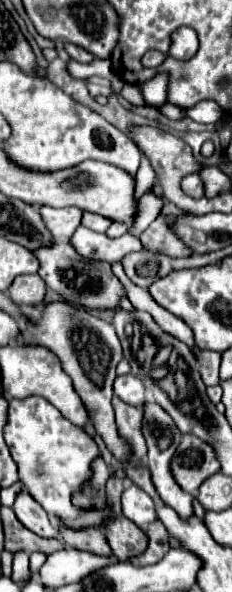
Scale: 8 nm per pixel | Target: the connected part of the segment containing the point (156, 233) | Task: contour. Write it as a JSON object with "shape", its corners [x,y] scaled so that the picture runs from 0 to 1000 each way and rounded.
{"shape":[[[716,345],[716,361],[681,365],[603,399],[603,409],[621,416],[621,422],[647,426],[681,426],[681,429],[716,429],[733,436],[767,436],[767,432],[819,432],[819,422],[776,409],[776,402],[724,389],[716,382],[716,365],[759,365],[767,351],[750,345]]]}

